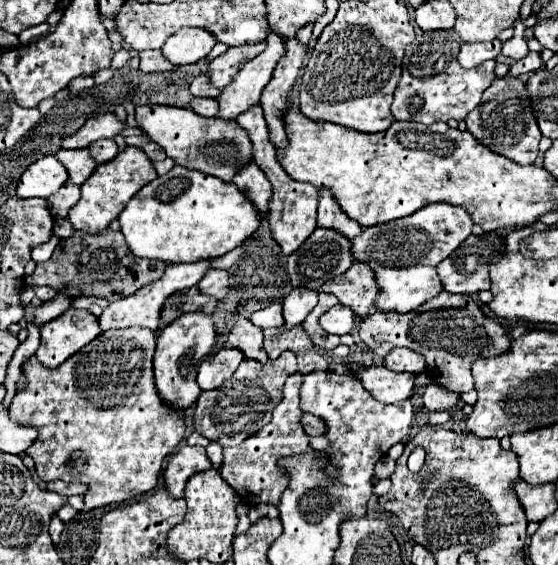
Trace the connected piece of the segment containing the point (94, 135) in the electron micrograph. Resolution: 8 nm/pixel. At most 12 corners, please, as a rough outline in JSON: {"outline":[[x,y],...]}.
{"outline":[[115,114],[91,116],[61,150],[89,148],[125,128]]}

